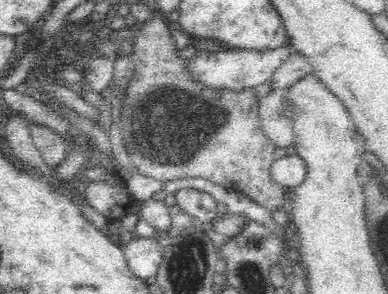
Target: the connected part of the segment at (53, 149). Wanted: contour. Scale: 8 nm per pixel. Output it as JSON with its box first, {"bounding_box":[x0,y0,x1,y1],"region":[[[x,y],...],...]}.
{"bounding_box":[28,122,69,169],"region":[[[28,122],[28,128],[33,144],[37,147],[47,165],[52,169],[56,168],[67,156],[69,149],[67,142],[54,131],[42,125]]]}

